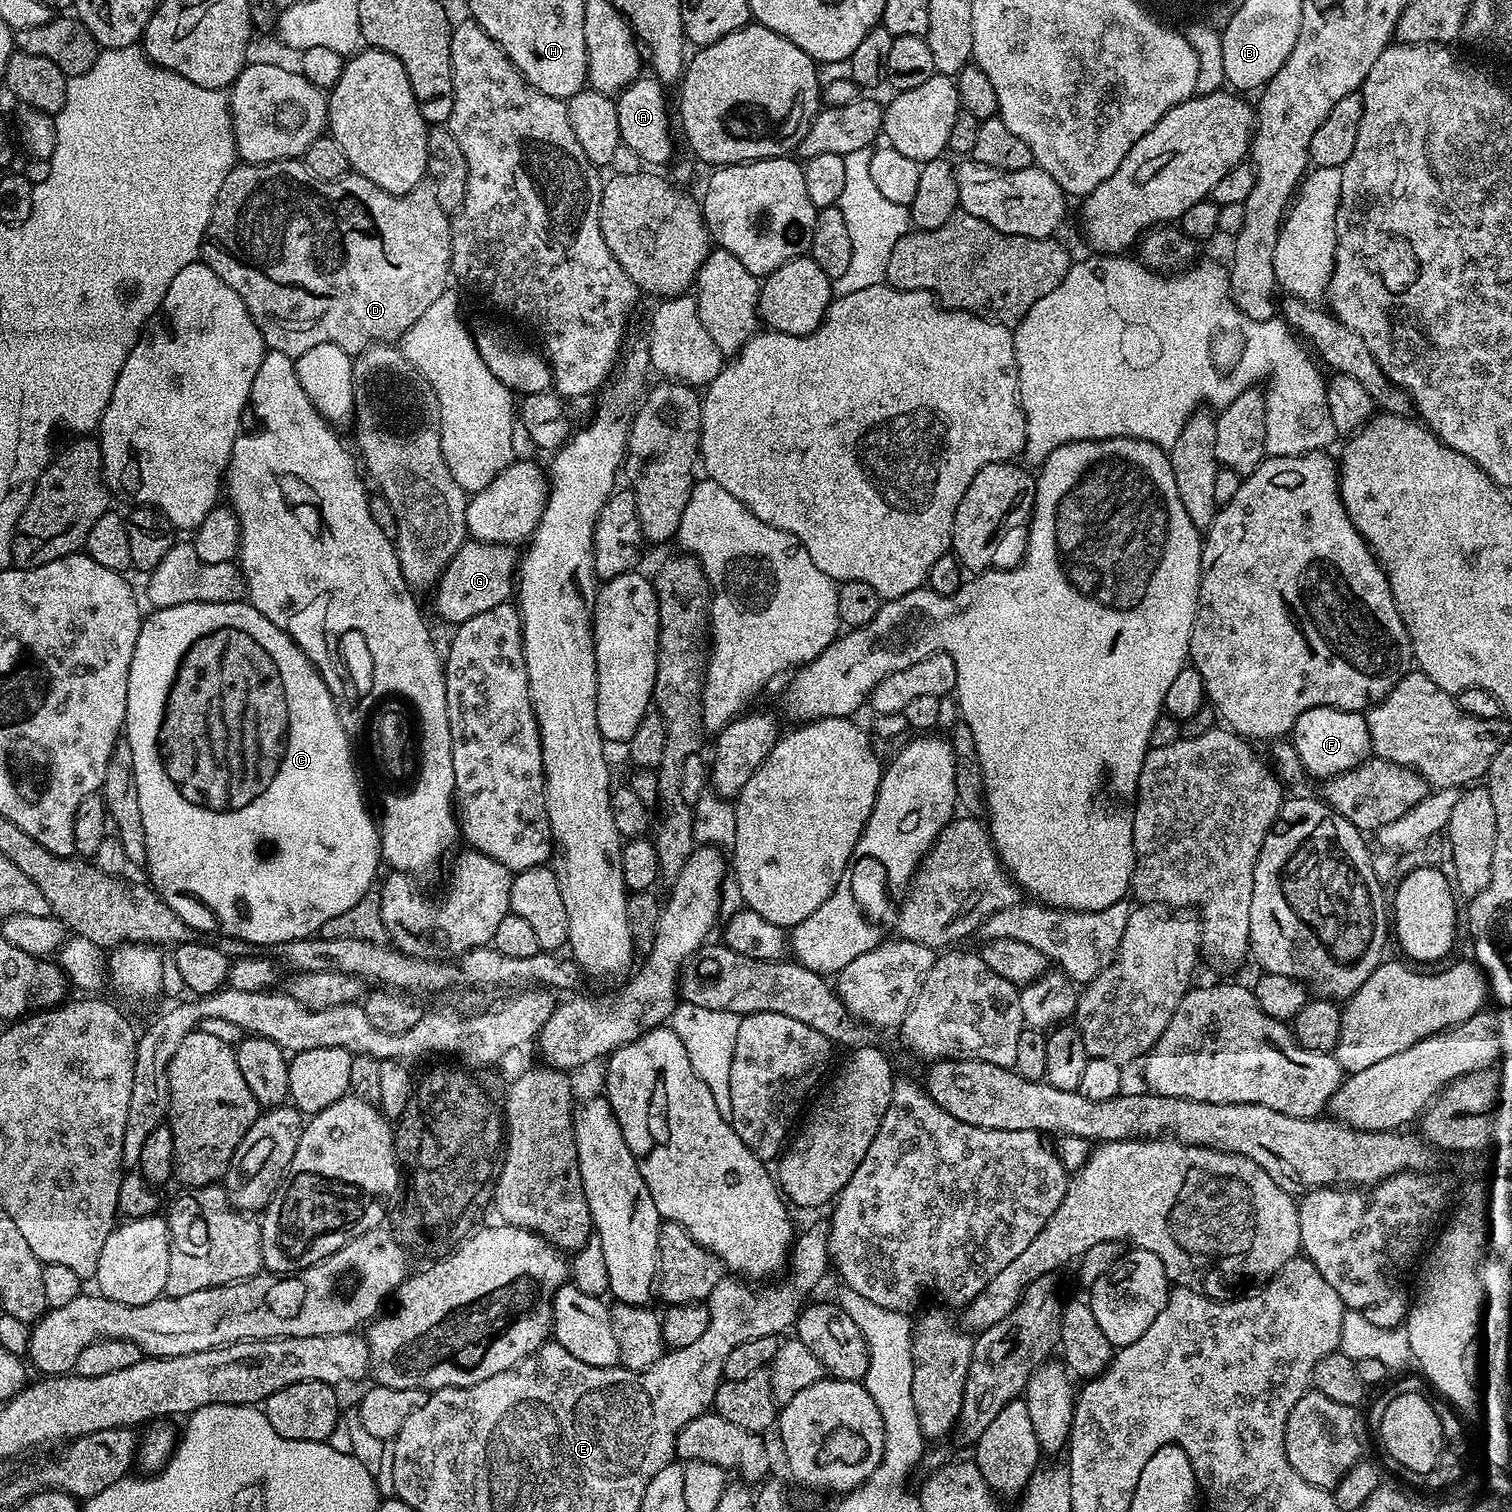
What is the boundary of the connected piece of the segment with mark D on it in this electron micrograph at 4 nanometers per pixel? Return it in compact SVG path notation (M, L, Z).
M296 158L271 160L265 164L240 162L228 171L218 190L213 216L208 229L204 231L204 242L200 245L199 259L206 266L210 266L210 270L214 270L214 274L218 274L218 278L222 278L222 282L226 282L226 286L230 286L230 290L238 294L238 298L242 298L262 334L265 345L271 351L295 358L306 354L306 350L314 350L314 346L333 344L355 358L373 344L392 344L399 341L406 334L406 330L410 330L410 326L414 326L414 322L418 322L418 318L422 318L426 309L449 287L452 270L451 237L452 222L449 213L444 212L442 206L438 206L438 197L434 195L434 186L430 182L421 182L414 186L414 190L395 196L374 186L370 178L355 174L343 176L341 180L319 180L317 176L310 175L306 166Z

